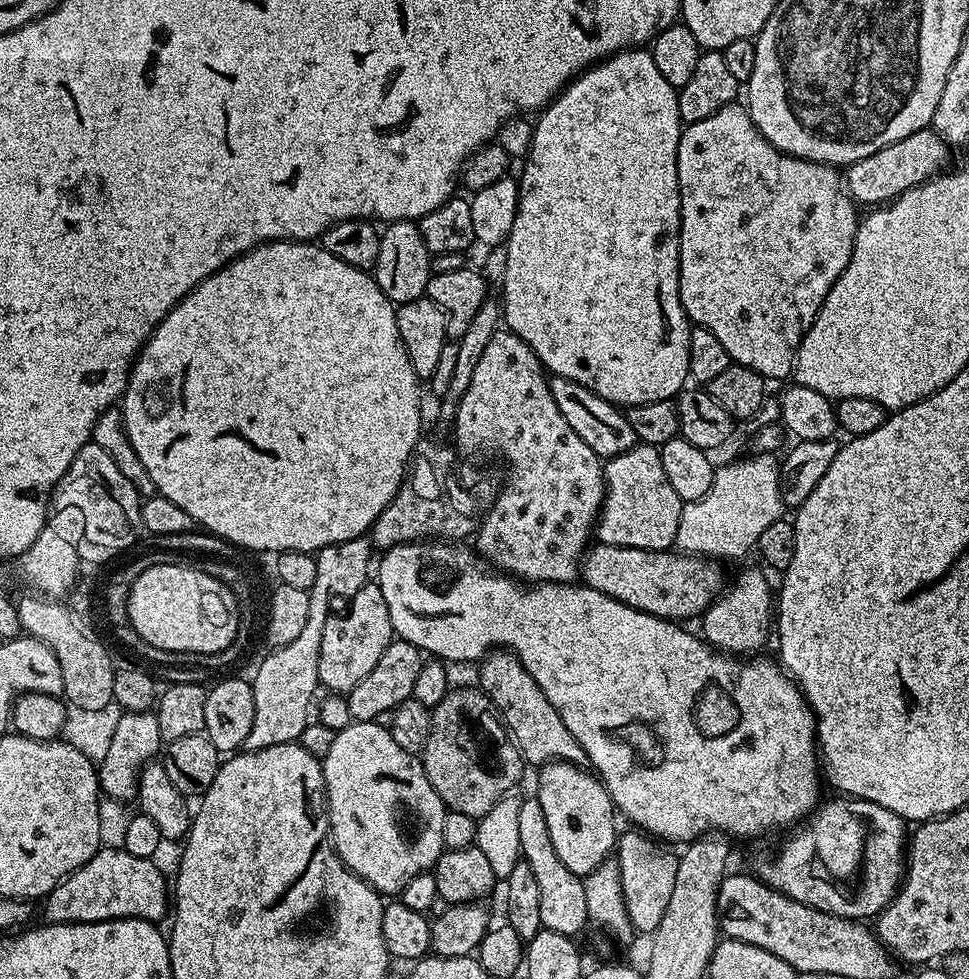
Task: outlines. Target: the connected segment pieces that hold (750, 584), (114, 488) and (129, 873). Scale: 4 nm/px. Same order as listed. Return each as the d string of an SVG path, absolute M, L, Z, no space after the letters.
M744 568L733 580L731 577L724 591L704 611L702 636L713 648L729 654L756 654L767 642L768 628L770 632L774 624L774 588L764 577L765 569L760 568Z
M87 443L74 454L74 460L66 470L66 474L60 479L56 489L50 497L50 525L55 533L61 538L66 538L74 550L80 556L81 561L96 564L99 560L112 560L119 552L124 552L136 540L136 535L141 535L140 527L140 502L141 495L136 491L135 486L114 466L110 454L102 450L102 446L94 443Z
M101 847L90 862L71 872L48 893L43 901L43 919L49 924L97 924L103 920L160 922L170 912L170 884L164 881L156 862L152 858L134 858L123 847Z

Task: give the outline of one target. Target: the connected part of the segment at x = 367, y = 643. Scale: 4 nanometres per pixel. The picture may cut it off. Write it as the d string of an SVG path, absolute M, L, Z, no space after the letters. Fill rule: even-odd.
M369 582L347 601L341 616L329 615L326 630L322 630L322 654L318 654L320 683L332 694L346 694L374 670L378 658L394 639L390 610L386 610L386 598L382 598L379 583Z

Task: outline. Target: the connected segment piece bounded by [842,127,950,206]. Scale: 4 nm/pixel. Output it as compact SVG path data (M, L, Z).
M931 127L923 128L898 142L890 142L890 146L882 146L882 150L874 150L874 154L858 162L847 165L842 172L844 187L857 205L883 206L895 200L907 188L913 188L937 175L945 167L943 164L948 151L948 141L943 140Z

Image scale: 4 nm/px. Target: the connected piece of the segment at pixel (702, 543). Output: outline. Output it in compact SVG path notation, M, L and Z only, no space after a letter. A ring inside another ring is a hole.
M752 454L749 460L736 460L733 464L719 465L714 474L714 482L710 482L710 490L701 500L687 501L682 510L682 518L678 518L678 534L675 547L679 551L694 556L721 558L720 556L744 556L755 549L758 538L770 522L781 519L786 509L780 497L780 465L772 454Z

